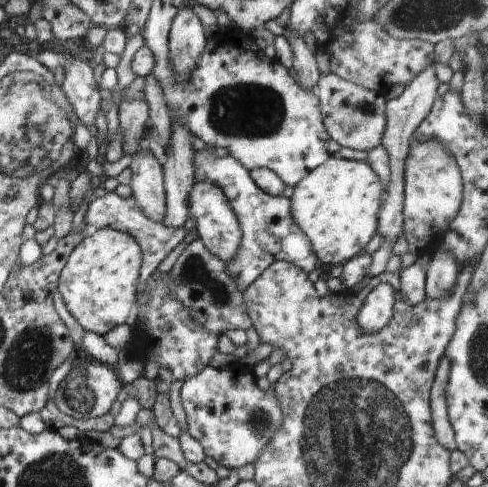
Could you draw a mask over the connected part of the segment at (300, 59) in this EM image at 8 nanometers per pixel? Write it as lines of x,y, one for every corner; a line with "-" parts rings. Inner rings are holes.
290,25
284,27
283,35
290,44
293,53
293,68
298,73
298,83
304,89
314,89
318,78
321,76
319,72
315,54
306,46
304,38
294,30
290,29

